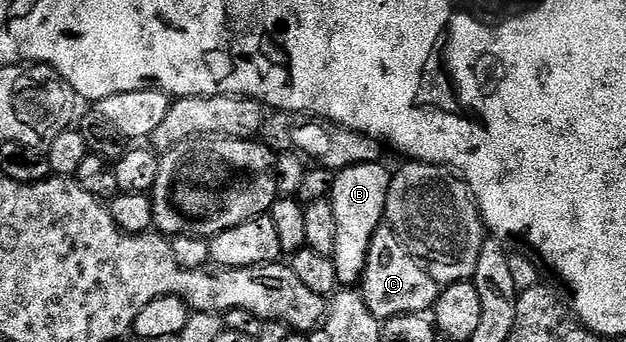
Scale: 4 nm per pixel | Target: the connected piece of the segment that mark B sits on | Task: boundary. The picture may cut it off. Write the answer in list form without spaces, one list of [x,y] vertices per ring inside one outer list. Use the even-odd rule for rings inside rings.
[[[382,163],[358,164],[342,169],[335,177],[329,199],[337,218],[337,242],[333,259],[337,266],[340,285],[355,286],[363,279],[367,255],[373,234],[384,223],[387,215],[387,195],[392,173],[383,169]]]

